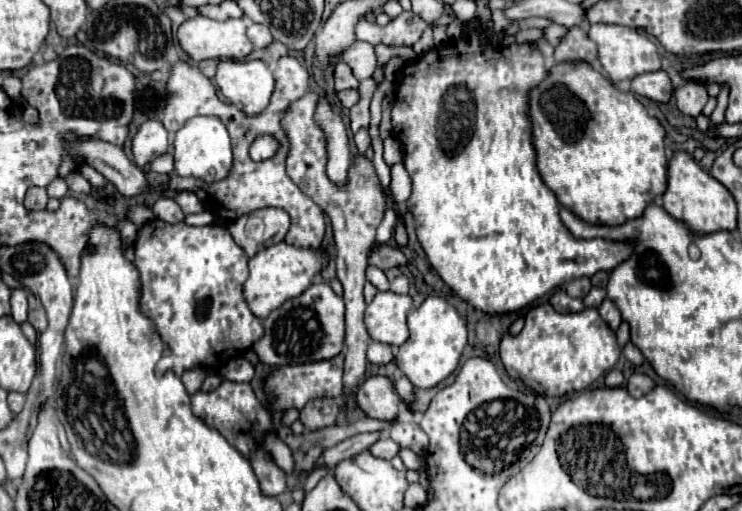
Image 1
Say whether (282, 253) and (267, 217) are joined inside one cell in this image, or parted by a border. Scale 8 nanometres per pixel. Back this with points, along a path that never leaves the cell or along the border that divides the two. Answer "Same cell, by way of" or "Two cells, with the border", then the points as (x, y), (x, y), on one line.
Two cells, with the border (249, 259), (253, 258), (260, 250), (284, 241)

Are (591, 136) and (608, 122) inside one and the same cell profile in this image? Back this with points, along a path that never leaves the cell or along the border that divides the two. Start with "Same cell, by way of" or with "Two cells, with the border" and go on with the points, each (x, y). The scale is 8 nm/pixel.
Same cell, by way of (598, 128)

